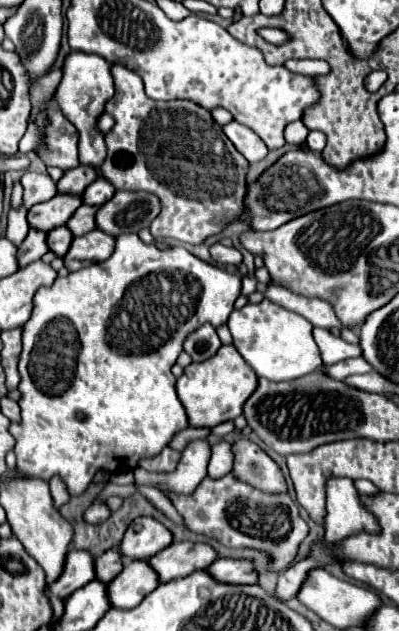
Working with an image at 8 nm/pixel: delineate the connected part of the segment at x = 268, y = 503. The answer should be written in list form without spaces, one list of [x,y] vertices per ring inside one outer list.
[[[231,473],[223,479],[205,479],[193,495],[171,495],[171,503],[183,515],[187,527],[213,537],[227,547],[251,547],[269,555],[269,571],[283,573],[295,561],[299,543],[307,537],[307,523],[289,495],[269,495],[243,485]]]

